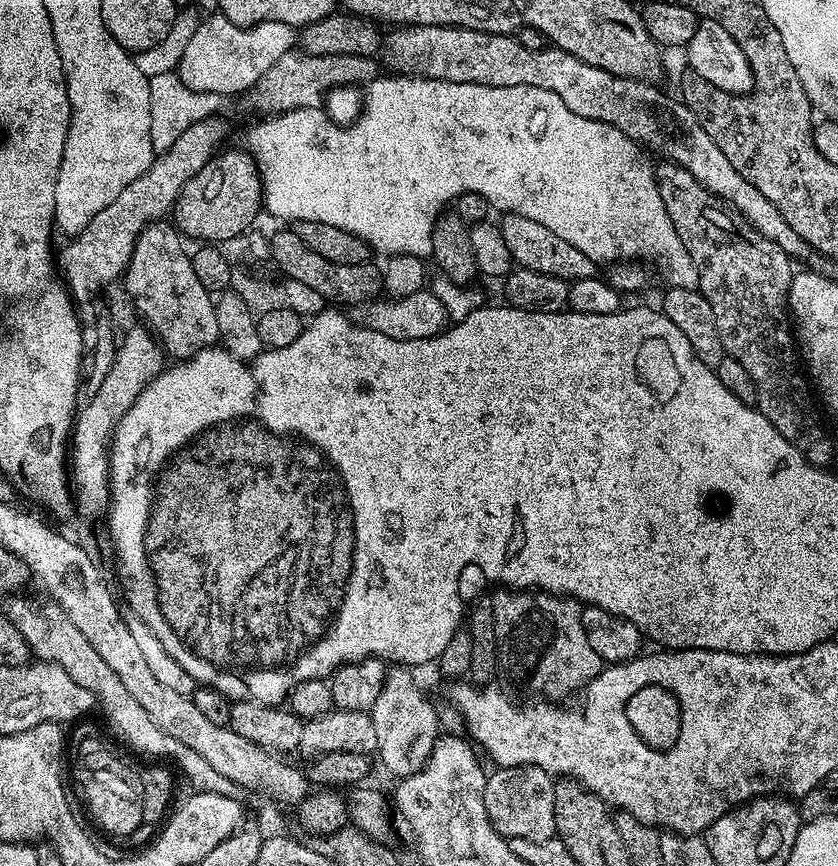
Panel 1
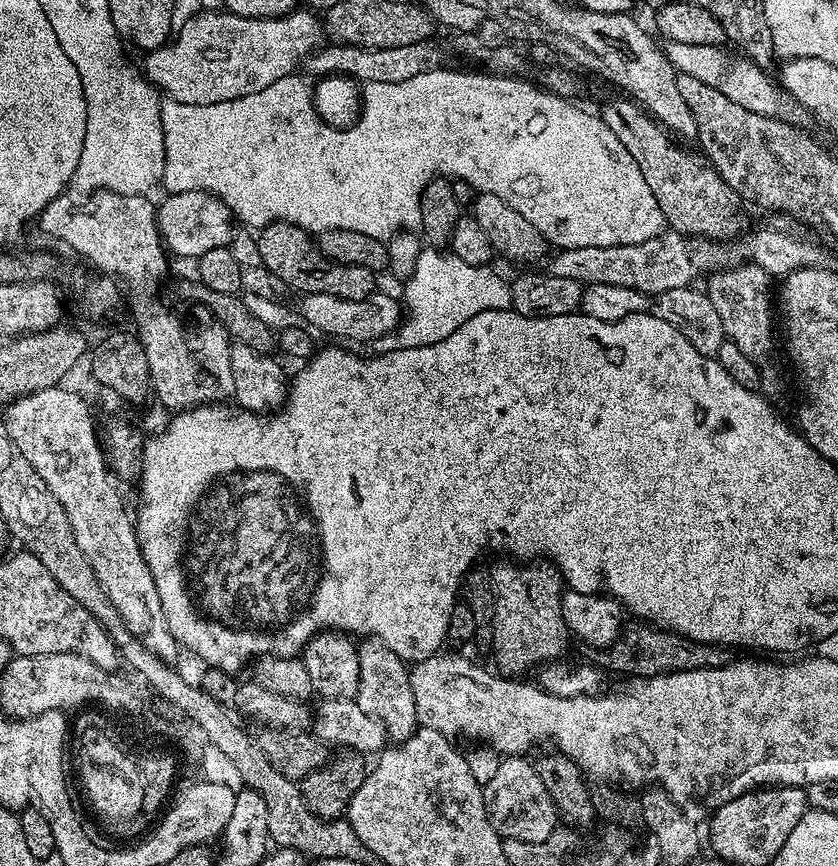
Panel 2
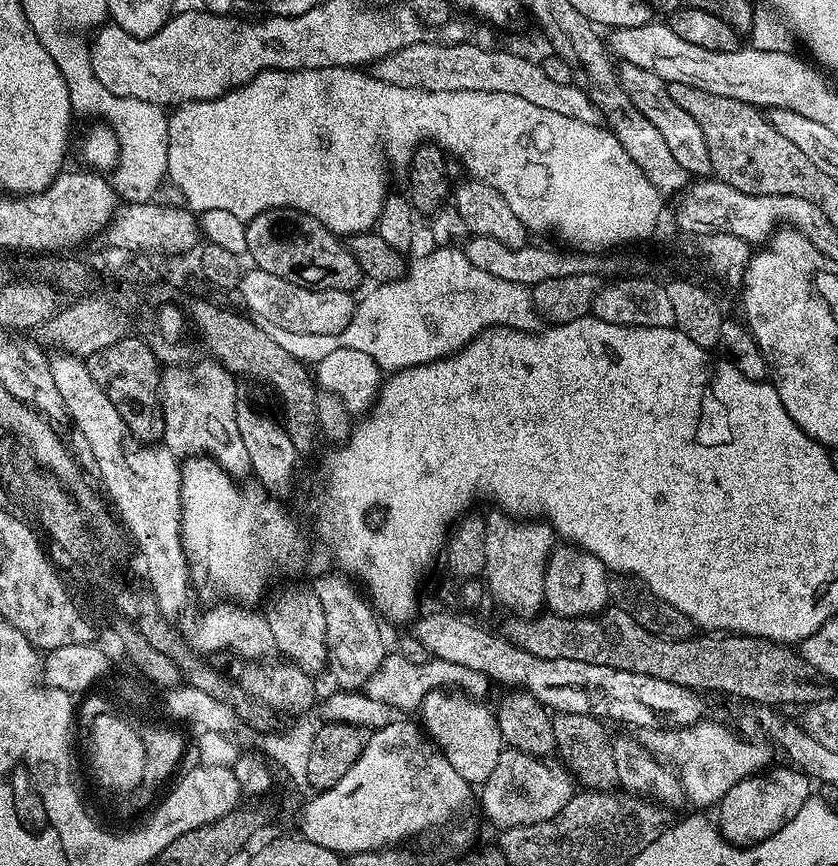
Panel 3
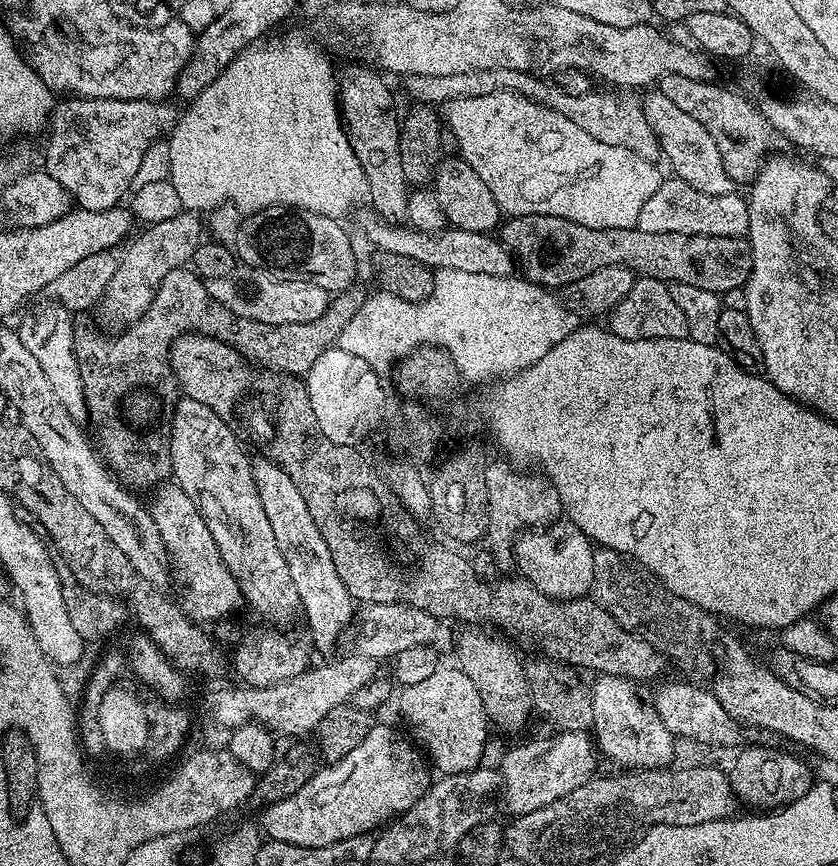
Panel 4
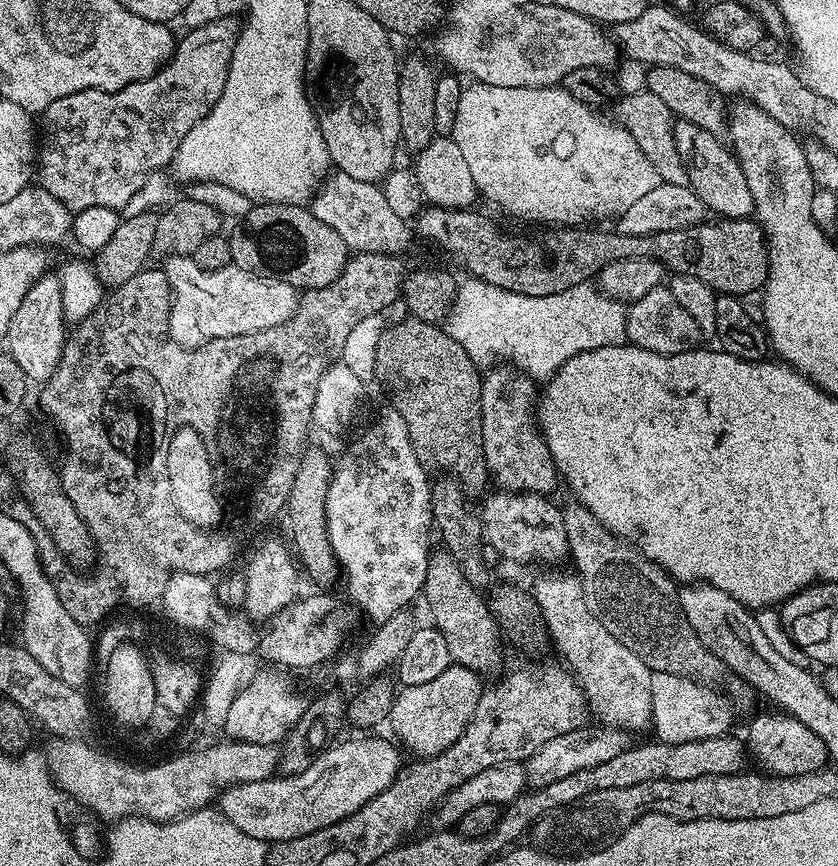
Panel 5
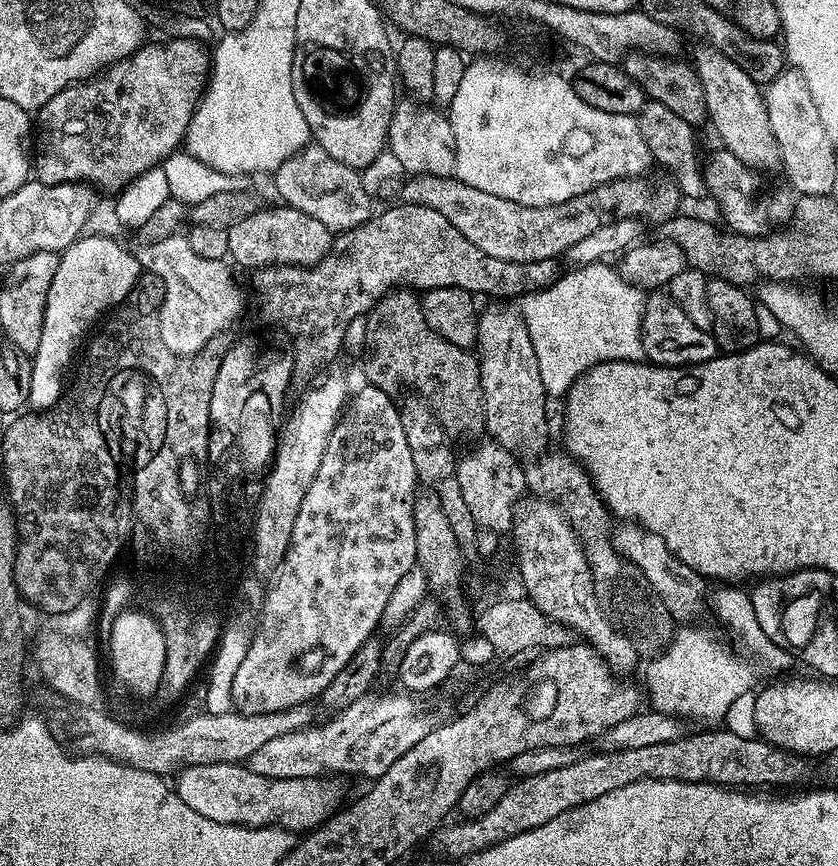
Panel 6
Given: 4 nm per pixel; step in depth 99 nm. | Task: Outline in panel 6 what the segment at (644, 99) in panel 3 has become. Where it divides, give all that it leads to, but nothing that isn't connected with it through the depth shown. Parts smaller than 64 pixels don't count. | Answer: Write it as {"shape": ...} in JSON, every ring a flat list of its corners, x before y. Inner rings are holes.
{"shape":[[719,150,703,165,704,186,707,195,714,197,720,206,723,223,728,223,737,236,763,238,773,235,779,224,793,219,794,200,784,192,768,188,759,171,743,164,733,152]]}

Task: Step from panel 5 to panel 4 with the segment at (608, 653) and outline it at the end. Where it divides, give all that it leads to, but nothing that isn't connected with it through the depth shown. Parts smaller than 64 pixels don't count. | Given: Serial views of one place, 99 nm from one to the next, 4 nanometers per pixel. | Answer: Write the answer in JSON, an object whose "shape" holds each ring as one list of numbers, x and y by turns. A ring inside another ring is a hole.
{"shape":[[597,675,593,684,590,684,590,695,592,698,592,709,594,710,594,722,591,731,594,733,594,743,598,749,599,755,608,760,613,760,624,770,643,770,646,768,667,769,668,764,676,756,677,737,672,735,670,730,658,718,655,708,647,699,640,697,640,692,633,681,624,676,604,676]]}

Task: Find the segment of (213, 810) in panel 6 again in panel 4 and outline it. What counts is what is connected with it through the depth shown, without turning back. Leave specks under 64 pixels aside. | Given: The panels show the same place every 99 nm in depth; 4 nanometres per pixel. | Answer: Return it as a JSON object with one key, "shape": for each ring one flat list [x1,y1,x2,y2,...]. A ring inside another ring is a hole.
{"shape":[[373,723,370,734,350,754,317,770,298,794,263,809,258,821,263,835,294,846,330,846,330,842,342,842,342,838,371,833,410,810,430,787,430,764,421,749,403,734,388,724]]}

